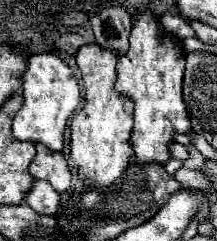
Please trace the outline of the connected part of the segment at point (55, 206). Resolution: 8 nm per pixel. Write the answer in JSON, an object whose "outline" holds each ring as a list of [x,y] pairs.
{"outline":[[[35,181],[25,203],[39,215],[57,215],[61,209],[61,195],[47,181]]]}

